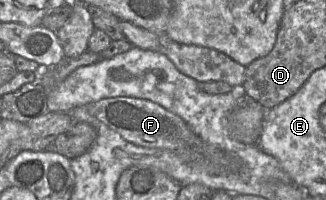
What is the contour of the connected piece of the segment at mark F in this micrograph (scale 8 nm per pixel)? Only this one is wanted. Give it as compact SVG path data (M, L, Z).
M113 97L92 102L86 107L91 115L127 141L143 147L169 150L194 169L214 176L227 176L238 174L245 168L235 153L203 141L181 117L152 101L134 97Z

